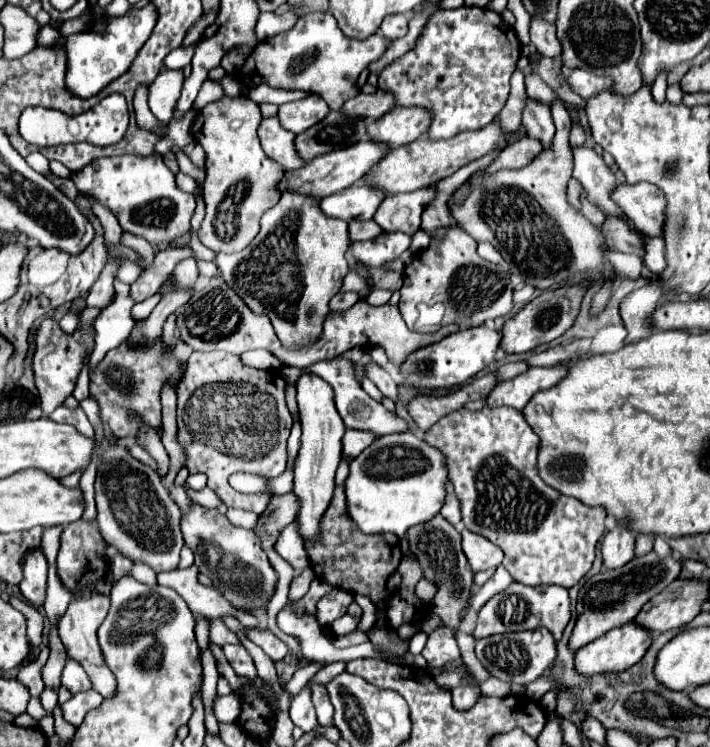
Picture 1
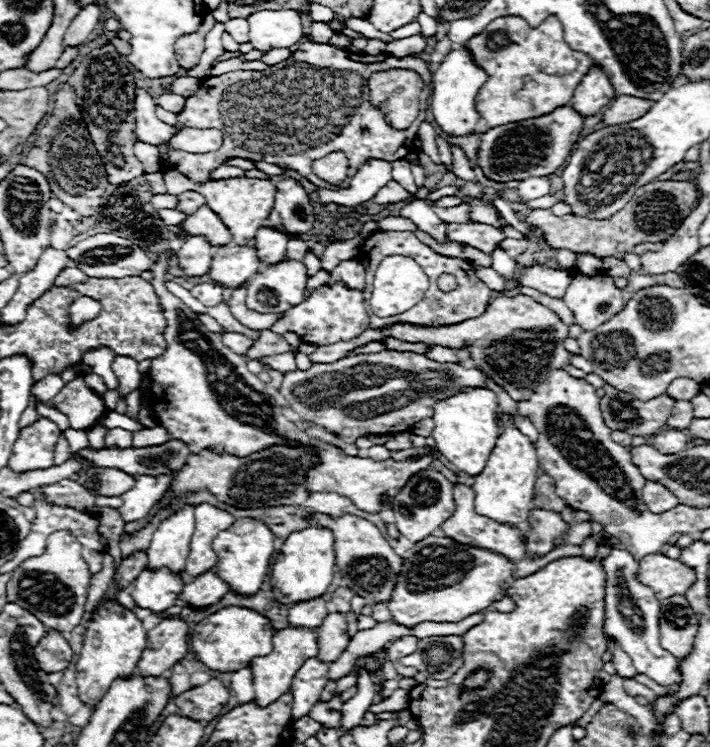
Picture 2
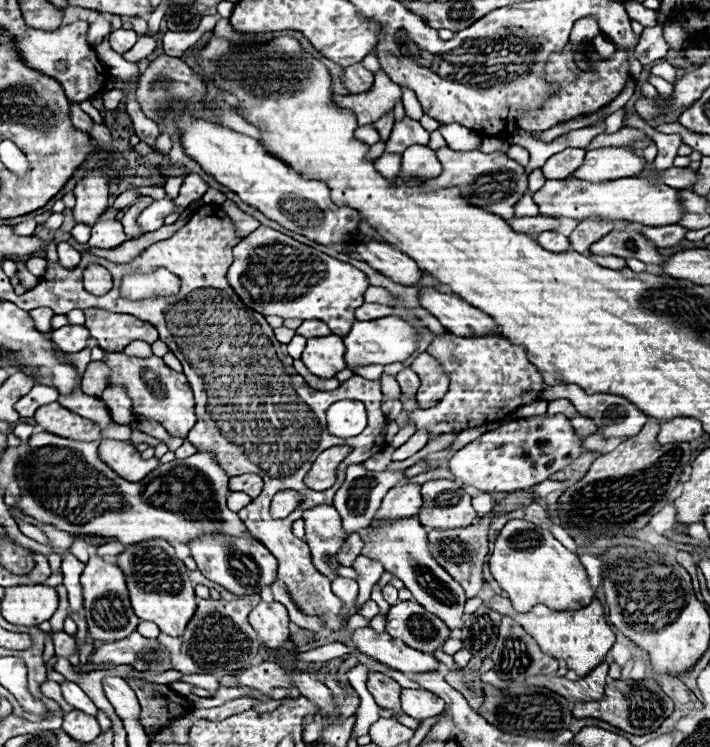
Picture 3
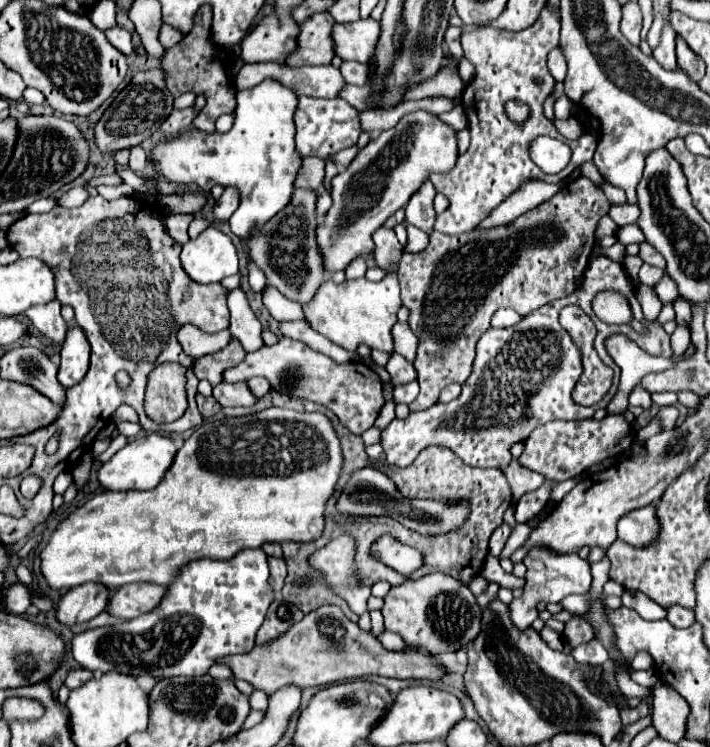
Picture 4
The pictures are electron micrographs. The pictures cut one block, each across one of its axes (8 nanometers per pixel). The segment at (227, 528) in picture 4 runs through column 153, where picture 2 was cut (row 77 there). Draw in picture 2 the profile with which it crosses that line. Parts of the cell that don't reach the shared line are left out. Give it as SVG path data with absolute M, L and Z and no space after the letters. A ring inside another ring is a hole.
M520 16L496 18L496 22L490 22L482 34L478 34L476 38L470 38L466 44L476 64L488 72L488 82L480 88L480 94L476 96L476 110L490 128L544 116L556 110L556 106L568 104L576 86L588 72L588 66L592 66L592 58L588 54L576 52L564 42L564 28L556 16L548 16L538 28L530 28L528 22Z

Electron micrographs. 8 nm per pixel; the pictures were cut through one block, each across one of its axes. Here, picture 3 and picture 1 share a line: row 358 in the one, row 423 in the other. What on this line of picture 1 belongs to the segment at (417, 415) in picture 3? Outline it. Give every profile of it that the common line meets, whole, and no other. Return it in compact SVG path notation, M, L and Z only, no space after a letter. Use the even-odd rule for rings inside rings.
M466 408L444 416L424 440L438 448L448 462L450 482L460 500L460 512L464 526L480 536L490 538L504 552L502 566L512 574L516 582L536 586L541 584L574 586L592 566L596 547L604 534L604 508L592 508L572 496L564 496L550 488L538 474L538 434L530 428L524 414L516 408L482 408L470 412Z

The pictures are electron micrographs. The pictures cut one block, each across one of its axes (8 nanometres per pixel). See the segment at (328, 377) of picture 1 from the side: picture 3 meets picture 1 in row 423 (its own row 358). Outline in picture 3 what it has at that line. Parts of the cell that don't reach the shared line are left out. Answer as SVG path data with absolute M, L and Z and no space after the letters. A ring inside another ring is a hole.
M384 316L384 318L376 318L376 320L356 320L350 328L350 332L342 338L346 344L346 352L344 352L344 360L346 366L350 370L368 366L368 364L392 364L392 362L404 362L414 350L416 350L416 342L418 342L418 334L416 328L410 326L408 322L404 322L402 318L396 316Z

